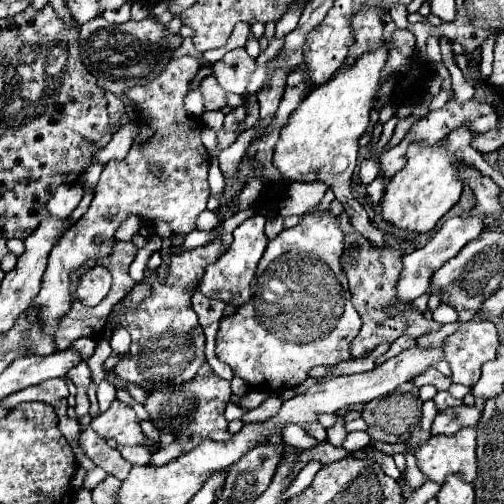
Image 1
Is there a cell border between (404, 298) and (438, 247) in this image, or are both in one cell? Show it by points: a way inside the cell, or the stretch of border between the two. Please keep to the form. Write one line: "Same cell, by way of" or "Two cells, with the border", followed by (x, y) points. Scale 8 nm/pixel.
Same cell, by way of (408, 274)

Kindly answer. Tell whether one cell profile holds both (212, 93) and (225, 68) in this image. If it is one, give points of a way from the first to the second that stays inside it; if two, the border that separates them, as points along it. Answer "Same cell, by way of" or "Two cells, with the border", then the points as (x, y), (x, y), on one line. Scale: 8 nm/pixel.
Two cells, with the border (200, 84), (203, 78), (213, 75), (215, 78), (217, 78), (219, 84), (221, 85), (221, 88), (223, 88), (223, 90), (225, 90), (227, 94)

